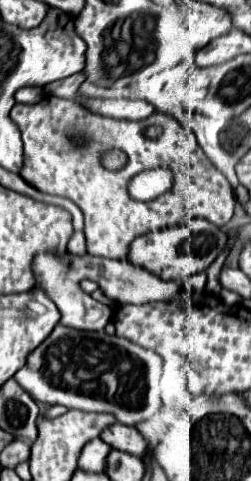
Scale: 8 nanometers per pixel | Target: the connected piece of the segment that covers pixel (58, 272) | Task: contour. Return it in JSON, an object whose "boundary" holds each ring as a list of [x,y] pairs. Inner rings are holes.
{"boundary":[[[43,253],[35,257],[33,263],[35,275],[37,275],[37,287],[43,287],[47,291],[47,295],[55,301],[55,305],[61,311],[61,323],[65,327],[71,329],[81,329],[81,331],[101,331],[105,329],[105,325],[111,321],[113,309],[105,307],[105,303],[95,301],[91,295],[85,295],[79,289],[79,281],[81,279],[91,279],[97,281],[99,287],[103,289],[105,295],[113,295],[115,303],[153,303],[153,301],[171,301],[175,299],[181,291],[189,291],[187,283],[179,283],[179,281],[163,281],[161,277],[153,275],[151,271],[133,265],[129,261],[119,261],[119,259],[101,259],[101,257],[93,257],[93,255],[51,255],[51,253]]]}

